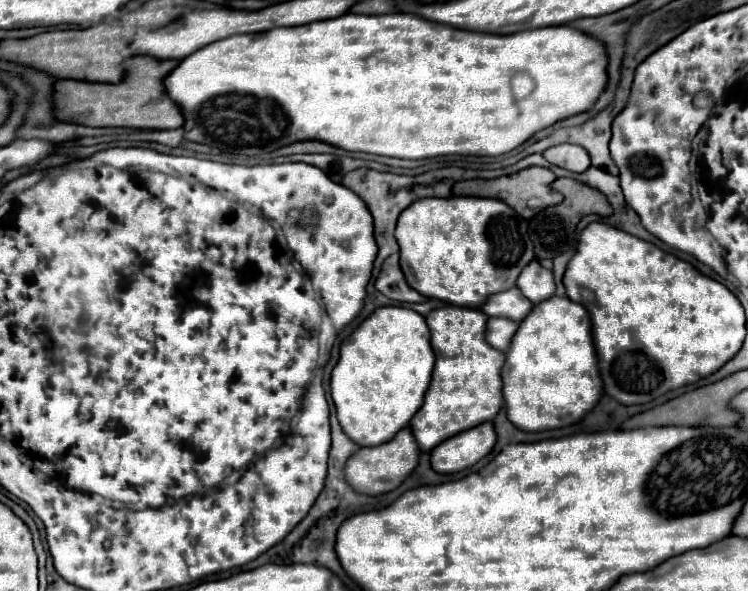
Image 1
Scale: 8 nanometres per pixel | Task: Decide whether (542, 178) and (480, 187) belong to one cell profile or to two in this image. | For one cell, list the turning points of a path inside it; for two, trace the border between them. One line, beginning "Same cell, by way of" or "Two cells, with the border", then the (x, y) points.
Same cell, by way of (511, 187)

